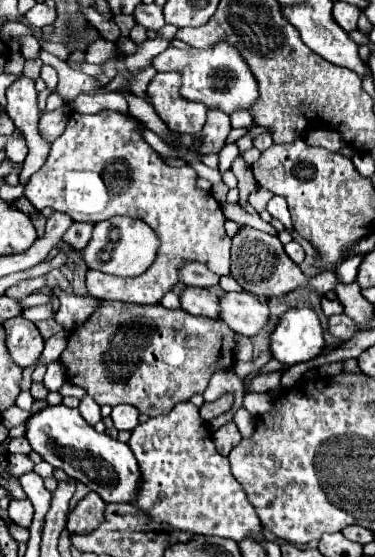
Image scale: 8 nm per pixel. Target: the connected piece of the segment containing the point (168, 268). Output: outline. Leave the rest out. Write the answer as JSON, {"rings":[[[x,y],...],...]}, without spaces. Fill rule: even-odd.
{"rings":[[[101,110],[93,116],[69,116],[65,132],[51,144],[51,152],[45,160],[45,166],[25,186],[25,196],[37,208],[53,208],[59,212],[69,214],[75,222],[101,222],[109,220],[117,214],[133,216],[147,222],[153,232],[157,234],[161,246],[157,250],[155,262],[149,266],[147,272],[133,278],[122,278],[105,274],[96,270],[88,270],[85,276],[87,292],[99,300],[121,300],[121,302],[135,302],[135,304],[157,304],[163,294],[171,290],[177,278],[177,268],[185,260],[197,260],[207,264],[207,268],[219,276],[229,274],[229,248],[231,238],[227,236],[223,222],[225,216],[221,212],[221,204],[211,196],[211,192],[199,190],[195,186],[197,174],[193,168],[171,168],[143,138],[143,124],[131,114],[115,112],[115,110]]]}

